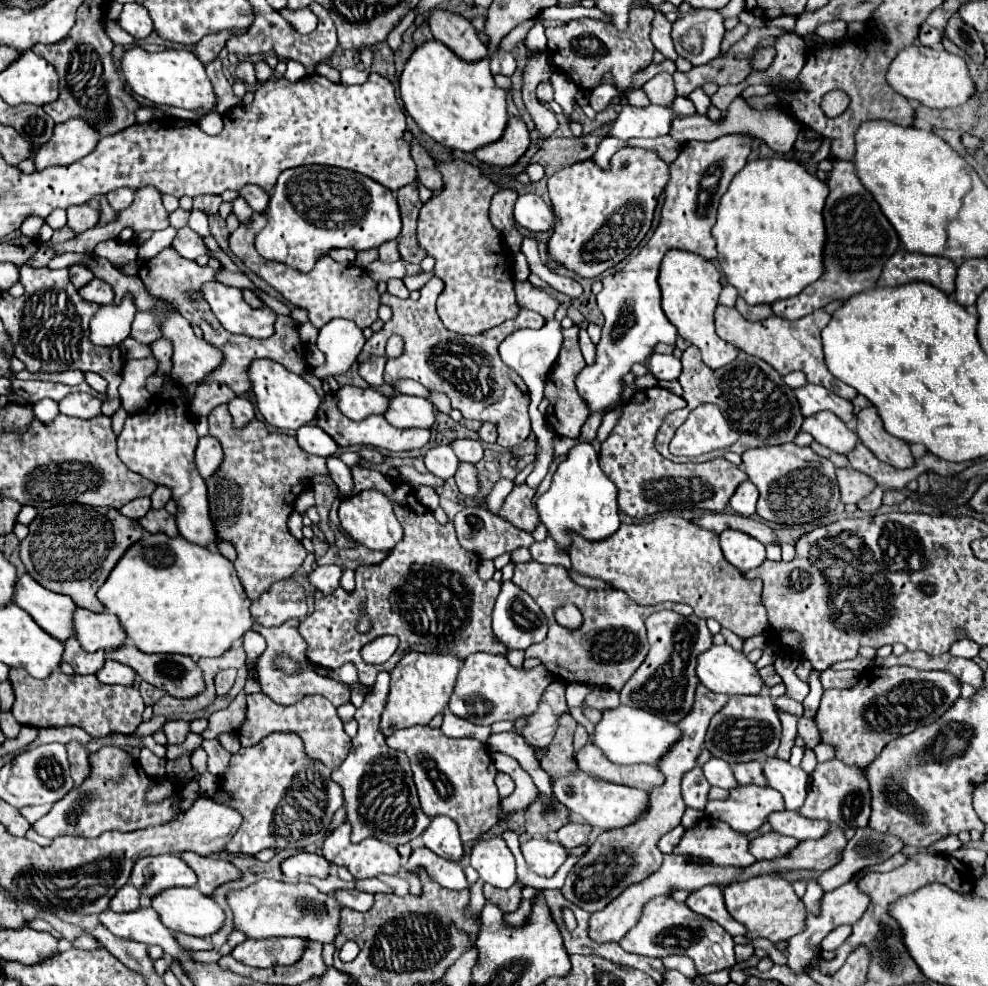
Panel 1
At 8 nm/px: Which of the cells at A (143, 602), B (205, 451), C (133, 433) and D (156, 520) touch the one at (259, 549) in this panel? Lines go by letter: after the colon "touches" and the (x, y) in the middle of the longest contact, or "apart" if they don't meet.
A: touches (241, 583)
B: touches (222, 454)
C: touches (208, 511)
D: apart

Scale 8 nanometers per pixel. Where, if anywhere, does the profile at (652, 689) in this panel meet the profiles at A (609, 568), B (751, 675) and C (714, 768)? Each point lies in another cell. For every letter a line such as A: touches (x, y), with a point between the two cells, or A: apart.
A: touches (698, 616)
B: touches (697, 661)
C: apart

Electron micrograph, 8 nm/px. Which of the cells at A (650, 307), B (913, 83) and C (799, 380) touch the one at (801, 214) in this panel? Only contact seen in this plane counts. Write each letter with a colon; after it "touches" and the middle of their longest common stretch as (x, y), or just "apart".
A: touches (717, 211)
B: apart
C: apart

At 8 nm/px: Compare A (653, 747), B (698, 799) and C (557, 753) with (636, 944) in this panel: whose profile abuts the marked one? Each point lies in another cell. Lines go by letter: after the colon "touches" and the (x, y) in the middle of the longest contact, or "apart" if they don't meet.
A: apart
B: apart
C: apart

